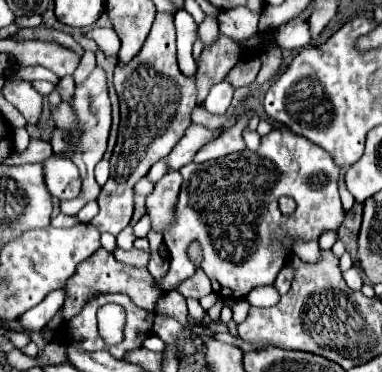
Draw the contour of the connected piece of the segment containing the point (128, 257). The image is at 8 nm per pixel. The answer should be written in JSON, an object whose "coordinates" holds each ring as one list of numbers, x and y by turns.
{"coordinates":[[116,247,114,257,116,257,120,263,130,265,130,267,146,267,146,265,148,265,148,259,150,259,150,251,140,251,140,249,124,251,124,249]]}

